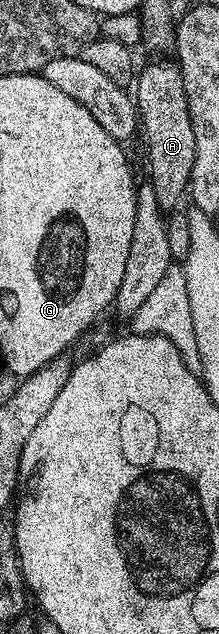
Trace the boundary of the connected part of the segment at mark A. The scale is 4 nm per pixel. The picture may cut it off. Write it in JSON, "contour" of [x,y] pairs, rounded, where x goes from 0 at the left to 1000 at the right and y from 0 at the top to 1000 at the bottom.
{"contour":[[[708,91],[658,109],[648,106],[621,121],[607,156],[671,221],[680,289],[699,293],[726,328],[749,334],[795,333],[858,301],[895,249],[895,218],[877,186],[863,185],[840,123],[813,99],[772,91]]]}

